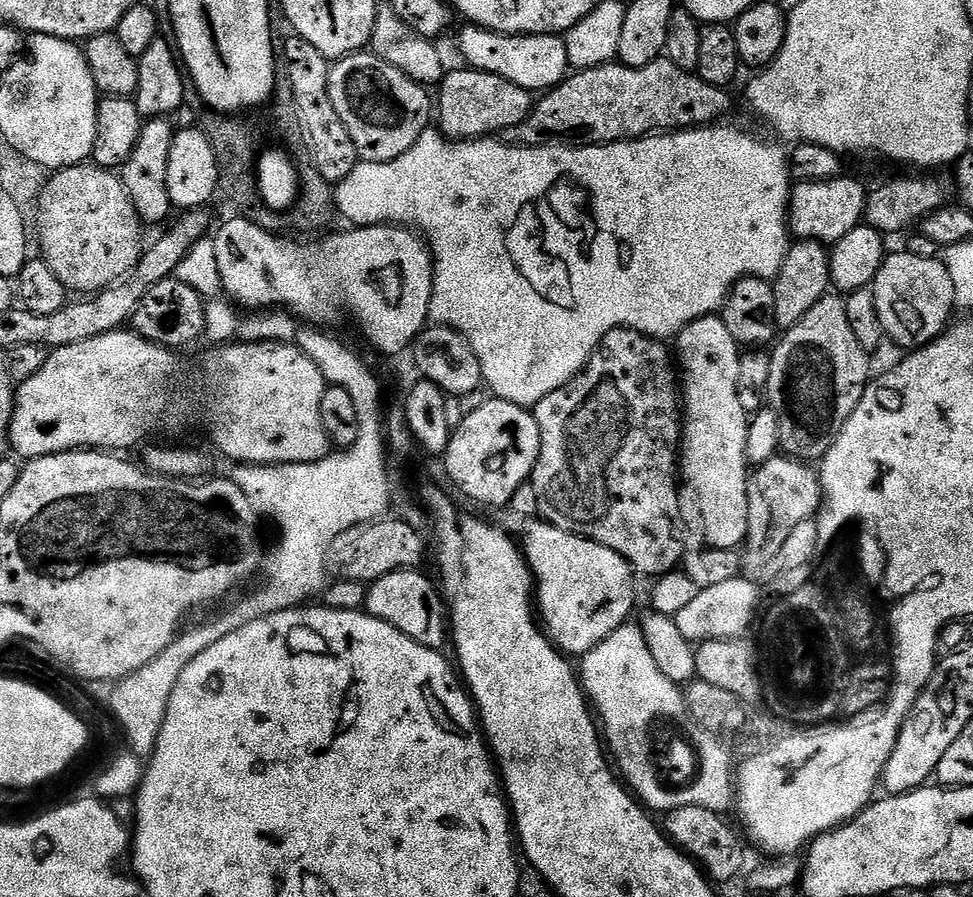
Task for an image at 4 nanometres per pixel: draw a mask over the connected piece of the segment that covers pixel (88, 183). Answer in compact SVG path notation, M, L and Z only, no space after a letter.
M85 162L82 164L75 164L73 168L61 168L53 171L47 177L47 184L40 194L38 201L38 211L40 213L34 216L34 223L40 228L40 251L42 258L54 270L54 274L58 274L58 278L62 278L65 286L76 294L95 294L101 288L107 288L118 278L126 275L130 269L135 268L136 263L140 260L142 255L142 243L140 244L140 228L142 229L142 221L140 215L134 210L134 202L130 198L130 194L126 190L123 179L115 171L100 168L95 162Z

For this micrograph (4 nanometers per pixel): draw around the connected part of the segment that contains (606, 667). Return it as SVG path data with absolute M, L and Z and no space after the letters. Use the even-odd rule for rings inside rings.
M625 622L598 646L585 652L582 663L578 676L591 707L598 713L607 747L610 752L612 747L616 755L615 767L627 787L643 801L656 786L654 771L646 770L650 759L643 737L653 714L672 712L676 706L688 706L681 685L670 682L670 678L658 670L642 630L632 622Z

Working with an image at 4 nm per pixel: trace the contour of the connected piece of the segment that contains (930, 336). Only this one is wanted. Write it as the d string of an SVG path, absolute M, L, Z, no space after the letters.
M906 250L885 255L870 287L885 337L897 340L904 350L922 348L941 335L953 319L952 308L957 307L954 282L943 259L917 258Z

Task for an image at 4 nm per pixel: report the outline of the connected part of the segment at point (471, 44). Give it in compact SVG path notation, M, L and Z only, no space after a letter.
M464 27L466 28L460 32L460 52L468 59L465 61L471 67L478 68L482 72L498 74L510 82L525 86L533 86L532 84L555 86L569 71L567 46L563 35L511 36L492 32L489 28Z

